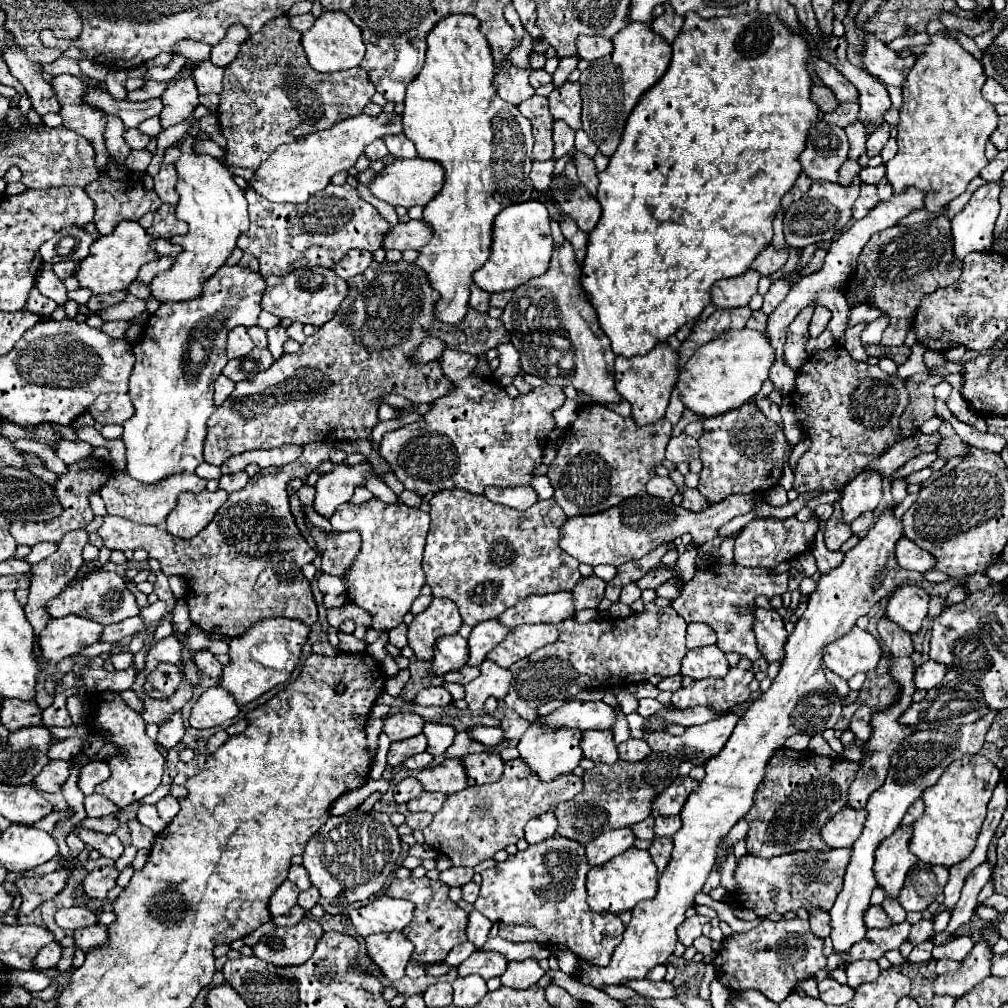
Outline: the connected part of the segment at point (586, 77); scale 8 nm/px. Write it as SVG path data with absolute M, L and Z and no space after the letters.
M629 23L625 29L621 29L613 37L613 47L615 51L611 55L589 63L589 67L581 71L579 79L583 99L583 131L593 143L597 143L599 151L605 157L611 157L617 151L627 117L631 115L633 107L643 97L643 93L663 77L671 61L669 43L653 35L651 27L641 27L639 23Z

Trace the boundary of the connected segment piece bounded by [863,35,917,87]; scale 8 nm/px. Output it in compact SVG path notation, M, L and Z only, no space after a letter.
M873 35L867 37L867 51L863 55L863 67L885 85L901 87L907 73L915 65L915 59L917 55L913 53L903 57L901 51L891 49L887 43L875 39Z

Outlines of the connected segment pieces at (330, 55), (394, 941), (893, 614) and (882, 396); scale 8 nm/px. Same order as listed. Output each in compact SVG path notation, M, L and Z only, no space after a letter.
M325 11L321 17L317 17L313 27L303 33L301 45L305 49L309 65L319 73L333 73L357 67L361 65L365 55L365 45L361 41L359 27L345 13L339 11Z
M381 933L381 935L369 935L365 939L367 955L369 959L381 969L381 973L391 981L399 981L405 975L405 965L409 963L413 945L409 939L405 939L403 933Z
M903 585L891 595L885 619L897 623L909 635L915 635L921 629L921 623L927 615L927 605L929 605L929 595L923 587Z
M833 345L825 351L809 355L803 367L797 371L797 387L791 395L793 409L799 417L801 429L809 435L811 447L801 455L795 465L795 483L793 489L798 493L814 490L841 491L845 483L857 477L863 467L883 455L889 447L893 447L893 439L899 433L899 417L909 403L903 381L897 375L889 375L879 369L879 365L857 363L843 345Z

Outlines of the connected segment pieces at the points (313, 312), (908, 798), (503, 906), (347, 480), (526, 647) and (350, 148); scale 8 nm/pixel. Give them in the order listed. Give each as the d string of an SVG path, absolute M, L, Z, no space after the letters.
M305 267L285 277L265 277L265 285L267 287L261 299L261 307L265 311L277 315L279 319L311 323L315 327L321 327L323 323L327 323L347 295L345 279L339 279L335 271L327 267Z
M989 711L985 717L981 717L975 723L969 725L941 725L939 729L927 729L927 731L917 731L913 733L899 749L897 755L893 757L893 763L889 767L889 775L885 783L869 797L867 801L867 819L863 825L863 833L851 847L851 861L845 871L843 879L843 889L837 895L835 905L829 909L831 915L831 941L835 951L847 951L853 943L861 941L865 937L865 923L863 923L863 911L869 907L869 897L871 891L875 889L875 877L873 877L873 853L879 847L883 839L893 835L897 827L901 825L901 819L905 811L909 809L909 803L917 801L921 797L921 791L943 775L947 765L953 761L961 759L963 755L977 753L983 743L985 743L985 733L989 725L993 723L997 711Z
M555 835L539 845L529 845L525 851L517 851L509 855L507 861L497 863L491 869L481 873L481 895L475 901L475 909L483 913L489 921L499 925L499 935L507 941L537 941L543 945L561 943L569 951L573 951L581 959L589 959L591 963L609 963L609 955L621 943L623 923L617 915L601 915L589 909L587 905L587 889L585 889L585 875L589 871L589 863L585 857L585 847L573 839Z
M343 463L335 465L335 469L325 477L321 477L315 485L317 489L317 495L313 501L315 511L329 519L339 505L343 505L345 501L351 501L353 487L361 485L363 477L369 471L373 471L371 465L355 465L355 467L347 467Z
M521 625L487 655L491 661L501 665L503 669L509 669L515 661L531 655L533 651L555 643L559 639L555 625Z
M361 113L357 117L343 119L329 129L303 135L289 145L279 145L277 151L271 153L269 159L255 171L249 185L269 201L303 203L317 191L325 189L335 173L355 167L357 159L365 153L365 147L373 139L383 139L385 135L395 133L403 133L403 123L397 113L381 113L377 117Z

